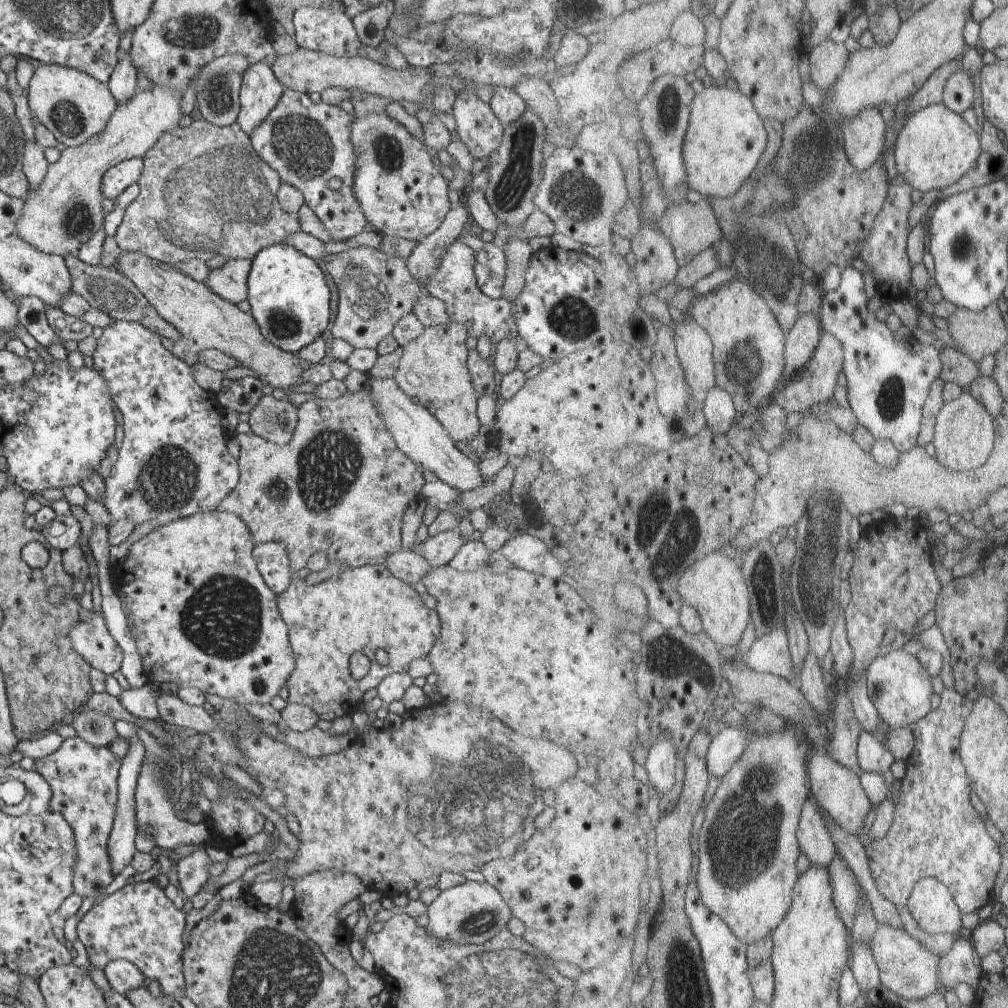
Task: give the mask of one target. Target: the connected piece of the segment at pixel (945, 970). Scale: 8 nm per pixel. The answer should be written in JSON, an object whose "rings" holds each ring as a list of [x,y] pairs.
{"rings":[[[959,938],[954,950],[943,958],[943,963],[940,965],[942,989],[952,990],[956,986],[960,986],[962,982],[978,988],[982,984],[982,981],[979,982],[979,980],[984,976],[980,963],[980,954],[974,939]]]}

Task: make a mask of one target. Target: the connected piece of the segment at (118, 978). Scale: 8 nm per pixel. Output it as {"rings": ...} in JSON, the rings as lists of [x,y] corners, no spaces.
{"rings":[[[120,959],[109,962],[103,968],[103,971],[112,990],[124,996],[128,991],[142,987],[148,982],[148,979],[140,972],[140,969],[127,960]]]}

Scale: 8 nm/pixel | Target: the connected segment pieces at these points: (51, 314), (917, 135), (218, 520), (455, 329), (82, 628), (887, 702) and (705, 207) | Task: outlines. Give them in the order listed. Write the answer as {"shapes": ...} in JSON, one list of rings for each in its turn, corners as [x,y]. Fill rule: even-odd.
{"shapes":[[[[46,305],[45,315],[52,330],[64,342],[68,342],[68,340],[80,342],[80,340],[92,335],[93,326],[91,324],[80,317],[67,315],[60,306]]],[[[945,102],[931,104],[912,114],[894,152],[900,174],[923,192],[947,189],[960,182],[978,164],[984,152],[982,136],[976,129]]],[[[208,511],[196,513],[184,518],[179,518],[156,527],[146,537],[137,540],[129,549],[122,566],[123,607],[128,612],[127,625],[129,635],[134,638],[136,648],[141,654],[143,668],[148,682],[154,683],[174,682],[180,689],[182,687],[194,687],[206,692],[217,694],[228,703],[239,704],[268,704],[278,695],[280,687],[289,678],[295,667],[294,654],[289,641],[289,630],[277,607],[277,595],[268,588],[262,578],[253,557],[253,536],[247,524],[235,514],[228,511]]],[[[448,321],[442,326],[425,327],[425,331],[403,347],[395,381],[415,403],[421,404],[449,432],[455,442],[469,442],[481,432],[477,415],[478,394],[468,366],[466,327]]],[[[92,610],[90,622],[79,622],[69,634],[74,650],[104,676],[120,670],[122,649],[112,638],[102,615]]],[[[902,649],[891,652],[888,656],[875,660],[867,670],[867,674],[871,695],[889,726],[913,726],[934,710],[932,700],[936,690],[934,690],[933,676],[928,672],[919,655],[908,654]]],[[[703,198],[698,203],[684,201],[674,203],[668,212],[660,218],[659,227],[671,238],[673,245],[677,248],[677,255],[682,267],[687,267],[709,248],[720,246],[725,240],[724,230],[720,226],[720,220],[710,204],[710,198]]]]}

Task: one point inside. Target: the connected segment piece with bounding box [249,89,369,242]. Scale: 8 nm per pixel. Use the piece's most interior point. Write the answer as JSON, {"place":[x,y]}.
{"place":[309,145]}

